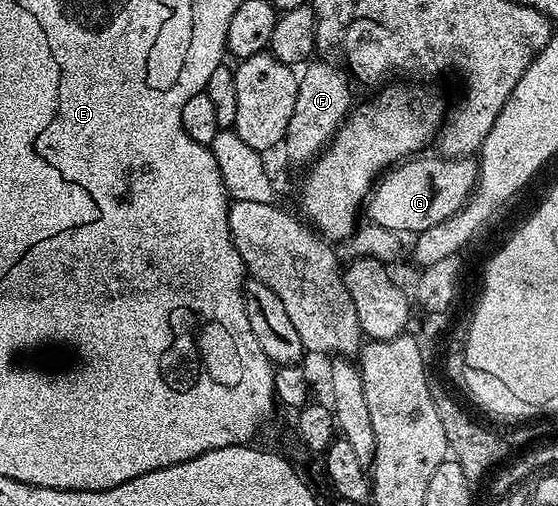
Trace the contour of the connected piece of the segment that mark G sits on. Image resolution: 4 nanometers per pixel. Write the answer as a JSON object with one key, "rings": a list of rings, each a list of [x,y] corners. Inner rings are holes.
{"rings":[[[424,157],[399,163],[375,183],[364,206],[371,223],[417,234],[447,220],[464,207],[476,187],[479,163],[473,157]]]}

